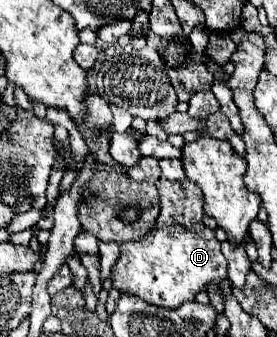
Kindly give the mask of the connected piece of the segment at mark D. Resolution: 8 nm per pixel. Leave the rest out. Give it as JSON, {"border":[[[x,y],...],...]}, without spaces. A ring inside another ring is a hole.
{"border":[[[142,157],[139,164],[128,168],[128,176],[137,182],[152,182],[162,199],[162,213],[156,229],[142,241],[120,245],[120,257],[112,267],[112,287],[120,293],[132,293],[140,299],[166,309],[176,309],[184,301],[192,301],[210,281],[226,277],[226,259],[214,231],[202,223],[202,191],[194,181],[168,181],[161,173],[159,160]]]}

